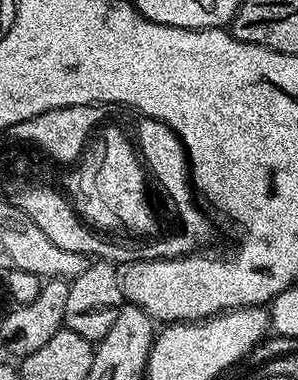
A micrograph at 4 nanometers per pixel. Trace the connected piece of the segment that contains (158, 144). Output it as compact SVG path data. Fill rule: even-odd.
M142 117L135 133L135 142L140 159L143 160L146 169L150 172L152 179L159 182L164 192L168 195L168 200L178 211L181 226L171 234L163 234L146 239L142 246L146 250L151 250L153 246L163 244L163 252L167 252L165 260L176 260L178 256L191 256L201 248L207 247L213 241L217 232L208 216L199 210L195 204L197 201L194 187L190 178L190 164L187 160L187 152L184 150L183 141L171 127L165 126L159 120L151 117Z

